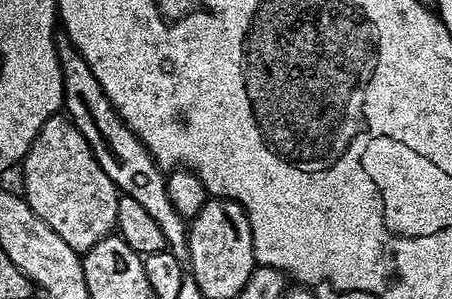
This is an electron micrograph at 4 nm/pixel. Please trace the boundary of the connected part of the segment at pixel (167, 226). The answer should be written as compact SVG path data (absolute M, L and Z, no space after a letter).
M60 34L56 38L58 62L62 66L62 86L64 87L64 107L69 120L86 142L90 142L90 150L94 150L94 158L98 158L98 166L106 170L106 178L114 182L114 186L123 195L134 198L154 222L158 222L158 230L162 230L167 251L180 259L188 258L188 224L183 216L174 210L170 203L170 194L166 192L166 172L150 154L150 150L126 126L124 119L114 110L110 98L106 98L106 90L94 78L94 70L86 62L86 58L68 40Z

